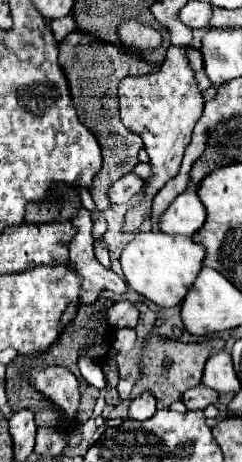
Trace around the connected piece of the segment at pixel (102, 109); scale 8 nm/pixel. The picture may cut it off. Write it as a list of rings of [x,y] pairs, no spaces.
[[[73,31],[59,43],[59,65],[69,81],[71,97],[77,107],[77,115],[85,127],[95,133],[95,137],[101,143],[103,149],[103,167],[93,179],[91,197],[99,211],[105,211],[111,203],[107,201],[107,189],[113,181],[123,177],[125,173],[131,173],[133,167],[139,163],[137,153],[143,149],[143,139],[129,131],[121,119],[119,119],[119,97],[117,97],[117,85],[123,77],[133,73],[155,73],[159,65],[151,65],[147,59],[143,59],[139,53],[125,51],[123,47],[117,47],[113,43],[101,41],[93,37],[91,33]]]

